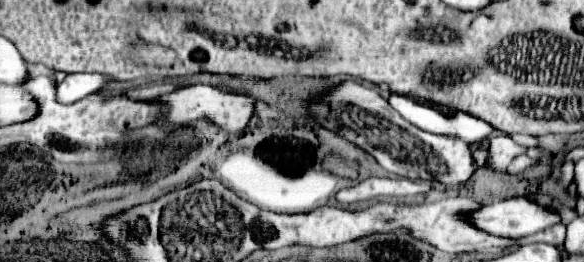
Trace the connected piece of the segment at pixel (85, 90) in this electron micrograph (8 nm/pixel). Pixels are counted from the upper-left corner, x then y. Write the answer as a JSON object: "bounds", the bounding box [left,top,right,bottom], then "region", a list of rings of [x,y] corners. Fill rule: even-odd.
{"bounds":[57,72,113,104],"region":[[[99,72],[67,74],[67,78],[57,88],[57,98],[63,104],[73,104],[73,102],[77,102],[89,94],[103,90],[109,82],[113,82],[113,78],[107,74],[99,74]]]}

